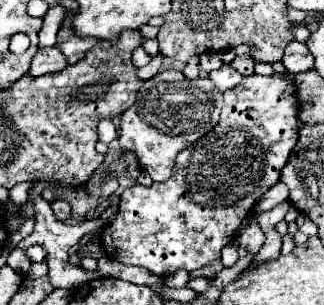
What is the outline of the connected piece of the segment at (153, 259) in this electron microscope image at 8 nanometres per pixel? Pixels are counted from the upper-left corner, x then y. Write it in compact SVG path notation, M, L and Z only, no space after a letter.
M292 73L288 81L278 75L242 77L240 85L224 93L224 107L220 123L212 133L200 141L188 145L178 157L172 177L166 183L154 183L152 187L134 185L120 195L120 211L114 223L102 231L102 247L110 259L124 265L146 267L158 277L166 277L178 269L194 271L216 259L220 259L222 247L236 239L236 231L242 221L252 213L258 197L266 193L280 179L280 171L286 165L292 147L298 141L298 101L294 97Z

